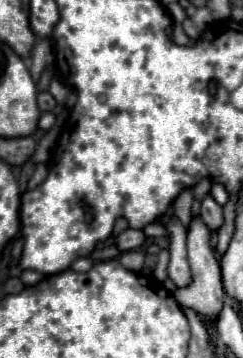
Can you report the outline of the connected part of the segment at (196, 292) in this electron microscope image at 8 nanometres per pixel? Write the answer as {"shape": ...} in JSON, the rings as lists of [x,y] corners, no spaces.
{"shape":[[[193,219],[189,225],[189,233],[187,233],[187,259],[189,259],[189,267],[191,267],[191,281],[185,287],[177,287],[173,289],[173,297],[177,299],[177,303],[185,309],[193,309],[195,313],[203,315],[209,325],[213,325],[213,321],[217,321],[217,313],[221,313],[225,301],[225,291],[221,285],[221,267],[213,255],[213,249],[209,245],[209,235],[211,231],[203,225],[201,219]]]}

